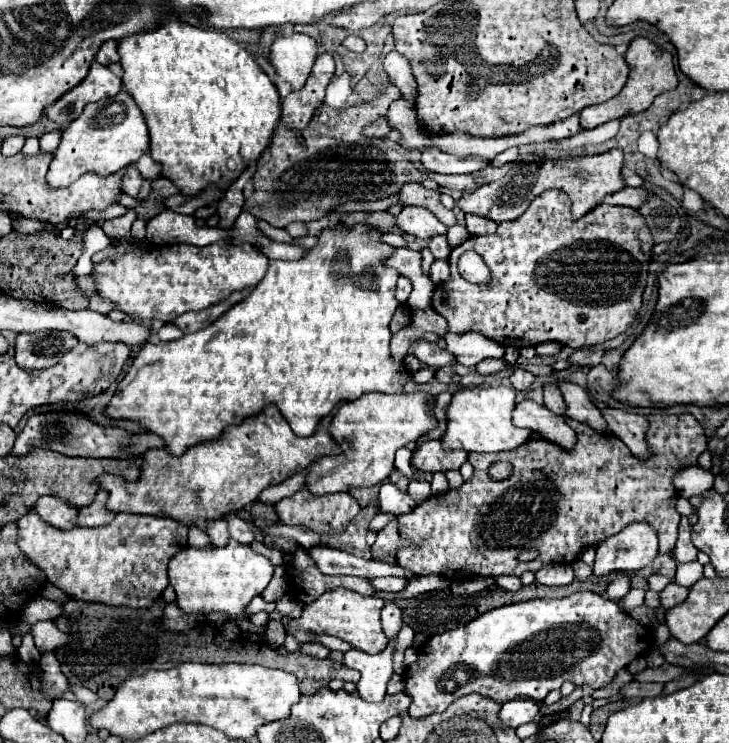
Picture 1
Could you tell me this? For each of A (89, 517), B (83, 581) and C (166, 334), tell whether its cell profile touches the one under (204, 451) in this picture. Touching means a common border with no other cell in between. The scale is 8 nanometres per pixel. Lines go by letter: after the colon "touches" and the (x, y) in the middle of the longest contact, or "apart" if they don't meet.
A: touches (106, 501)
B: touches (155, 515)
C: apart

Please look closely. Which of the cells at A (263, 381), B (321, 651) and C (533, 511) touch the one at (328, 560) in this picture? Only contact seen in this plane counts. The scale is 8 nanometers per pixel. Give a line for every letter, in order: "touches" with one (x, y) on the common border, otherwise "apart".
A: apart
B: apart
C: touches (405, 567)

